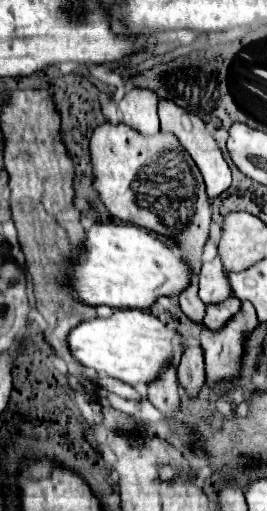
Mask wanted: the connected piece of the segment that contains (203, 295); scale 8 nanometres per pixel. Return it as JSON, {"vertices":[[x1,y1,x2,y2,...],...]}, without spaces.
{"vertices":[[220,258,202,264,200,272,200,300,204,304,220,304,230,296,228,282,224,280,224,270]]}

